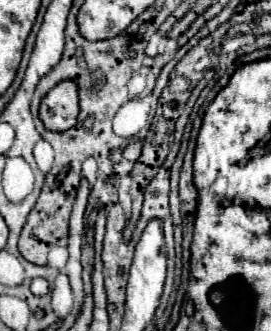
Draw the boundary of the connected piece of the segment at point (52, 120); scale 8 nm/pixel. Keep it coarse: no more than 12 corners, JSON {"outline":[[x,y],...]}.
{"outline":[[60,81],[40,103],[48,131],[78,123],[78,83]]}

